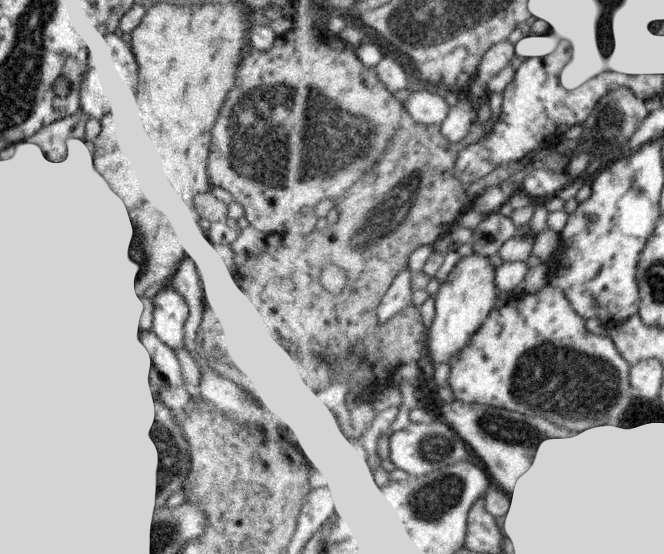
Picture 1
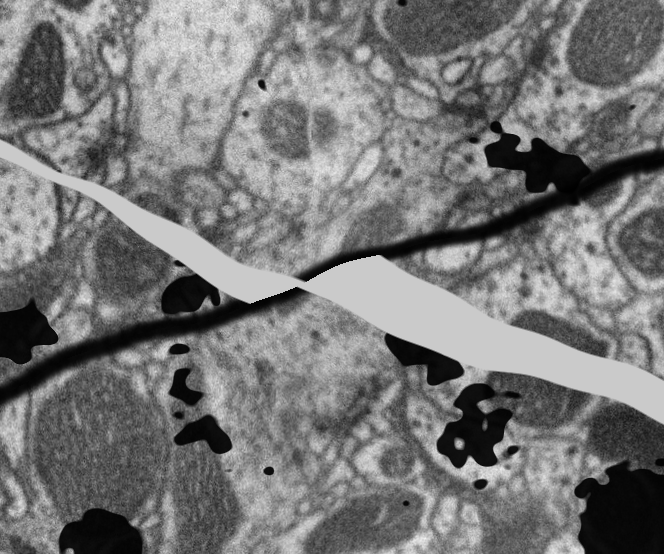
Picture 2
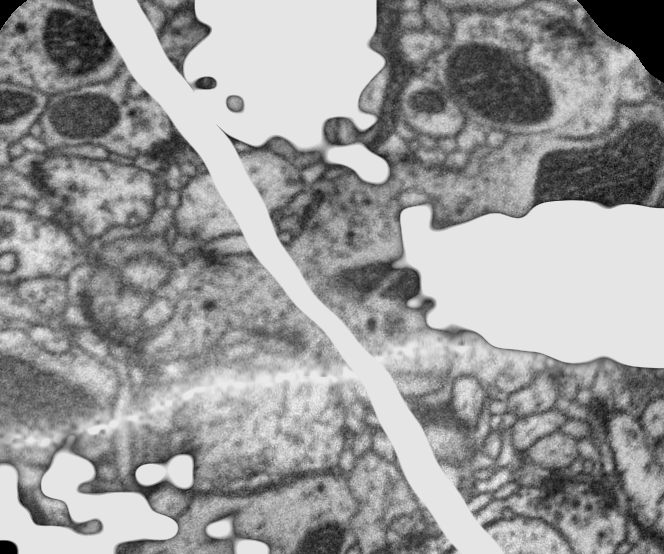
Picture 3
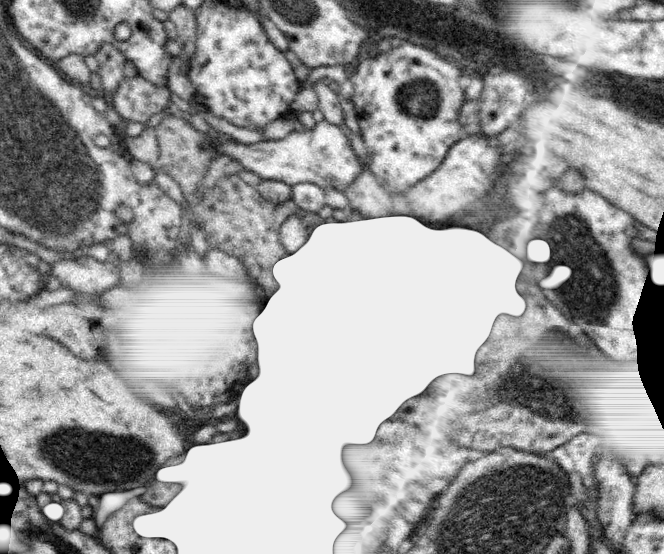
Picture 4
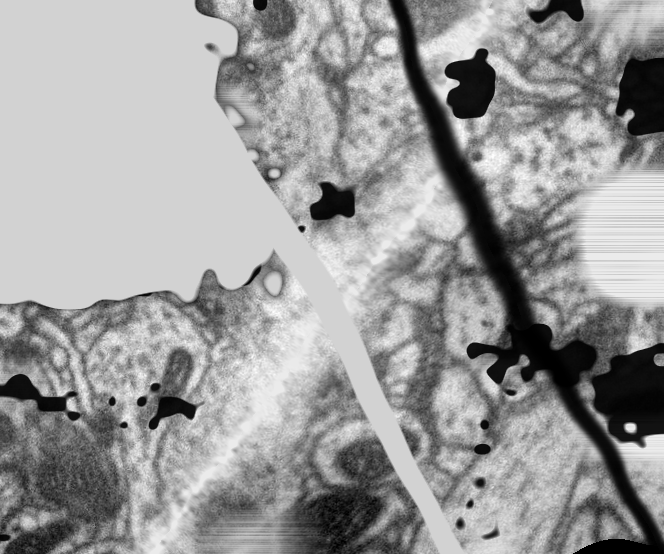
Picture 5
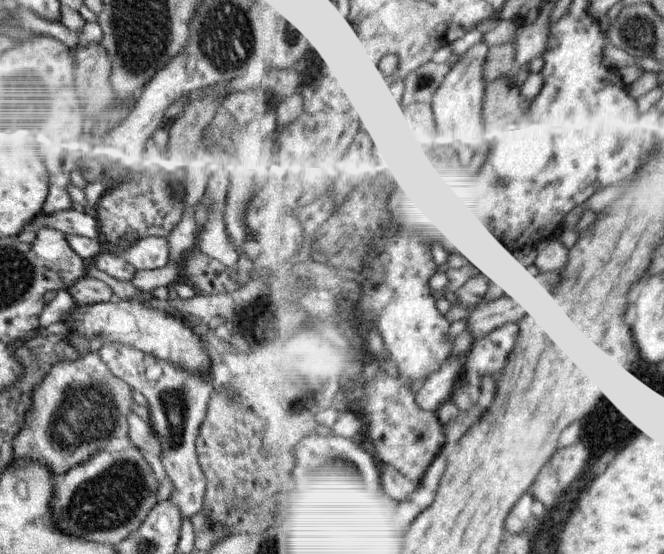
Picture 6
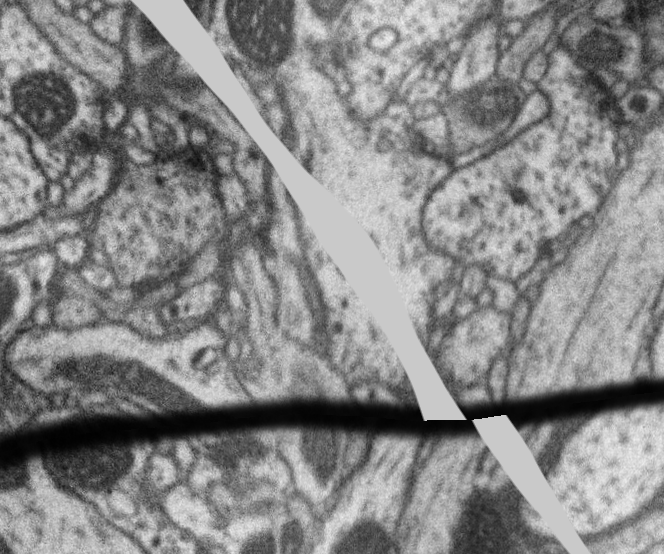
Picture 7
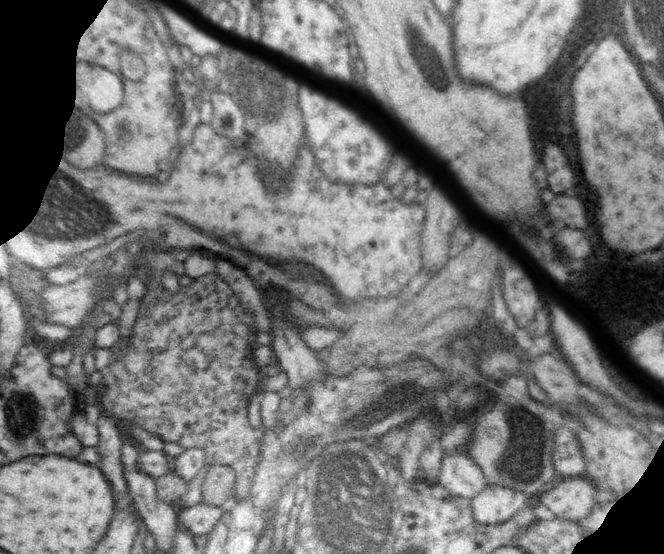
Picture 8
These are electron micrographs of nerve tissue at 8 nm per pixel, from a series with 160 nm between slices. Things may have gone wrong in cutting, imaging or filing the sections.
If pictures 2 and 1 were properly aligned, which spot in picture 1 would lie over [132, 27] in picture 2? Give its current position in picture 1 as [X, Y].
[126, 28]

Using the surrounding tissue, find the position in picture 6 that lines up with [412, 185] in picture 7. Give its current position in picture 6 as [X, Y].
[387, 206]

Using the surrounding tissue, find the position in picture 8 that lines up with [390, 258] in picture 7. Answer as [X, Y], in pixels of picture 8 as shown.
[351, 211]

